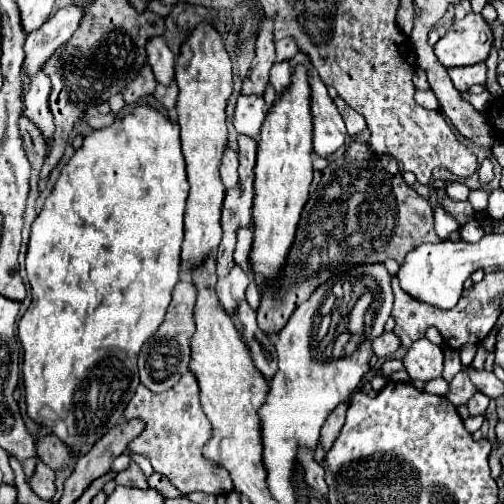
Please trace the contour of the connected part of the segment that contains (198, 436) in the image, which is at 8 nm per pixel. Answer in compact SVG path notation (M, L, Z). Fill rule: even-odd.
M184 373L180 381L164 391L164 393L152 393L144 385L140 385L130 399L126 411L126 419L144 419L146 429L130 443L128 451L142 453L150 459L156 473L162 473L170 479L170 483L182 493L190 495L194 491L204 491L212 495L228 495L232 491L232 479L214 463L208 463L202 457L202 447L212 435L212 427L200 407L200 391L196 387L196 379L192 379L192 373Z

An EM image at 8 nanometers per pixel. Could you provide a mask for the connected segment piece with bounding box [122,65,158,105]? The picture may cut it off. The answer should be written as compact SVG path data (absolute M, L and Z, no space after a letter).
M146 65L144 67L144 71L140 71L140 75L130 83L130 87L126 87L124 89L124 101L128 103L128 105L134 105L140 97L144 97L144 95L150 95L154 89L156 89L156 79L154 79L154 75L152 75L152 69Z

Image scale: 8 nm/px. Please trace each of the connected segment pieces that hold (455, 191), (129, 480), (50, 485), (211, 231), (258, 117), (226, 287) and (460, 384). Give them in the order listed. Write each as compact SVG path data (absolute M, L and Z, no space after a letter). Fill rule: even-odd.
M452 181L452 183L448 185L446 193L452 195L454 199L458 199L458 201L464 201L464 199L470 197L470 189L468 189L464 183L458 183L458 181Z
M132 463L126 471L118 473L116 475L116 483L118 485L128 485L128 487L138 487L138 489L148 489L146 475L142 473L142 469L136 463Z
M36 463L36 471L32 475L32 479L28 481L28 485L32 487L32 491L44 499L44 501L50 501L54 491L56 491L56 485L54 485L54 477L56 473L50 469L50 467L44 467L44 463Z
M198 23L190 37L180 45L180 57L176 61L176 85L178 85L178 125L182 139L182 153L186 159L186 173L190 183L190 195L186 203L184 219L184 243L182 243L182 267L192 269L192 263L200 263L204 255L220 243L220 207L224 201L224 185L220 179L220 155L226 147L226 101L232 93L232 61L224 47L222 35L210 23Z
M240 95L236 109L234 109L234 129L242 135L248 135L252 139L258 139L260 125L264 121L264 99L262 97L248 97Z
M234 265L226 277L218 279L216 293L220 295L220 301L224 303L224 309L230 315L232 315L232 303L236 303L236 299L244 299L244 291L248 283L250 283L250 277L238 265Z
M462 369L452 381L450 381L450 391L448 391L448 401L454 403L454 407L460 407L460 405L466 405L470 401L470 397L476 393L478 389L472 385L470 377L468 377L468 371Z

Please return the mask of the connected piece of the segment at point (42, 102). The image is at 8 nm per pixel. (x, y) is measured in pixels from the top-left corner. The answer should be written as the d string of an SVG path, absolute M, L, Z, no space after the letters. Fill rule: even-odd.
M40 71L32 79L32 85L22 99L22 105L24 105L22 115L26 115L40 129L42 137L46 139L46 145L50 145L54 137L54 121L52 121L52 113L46 103L48 93L50 93L50 79Z

